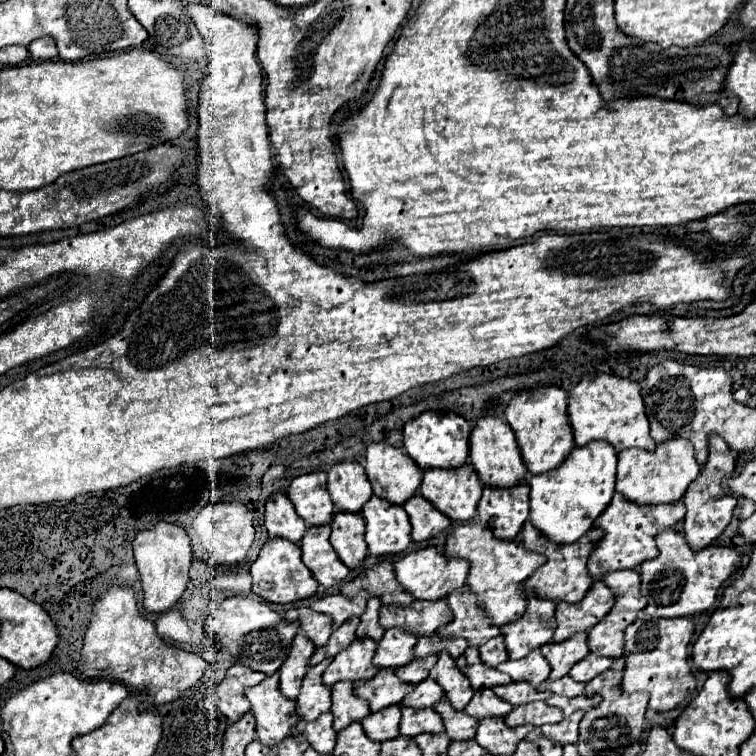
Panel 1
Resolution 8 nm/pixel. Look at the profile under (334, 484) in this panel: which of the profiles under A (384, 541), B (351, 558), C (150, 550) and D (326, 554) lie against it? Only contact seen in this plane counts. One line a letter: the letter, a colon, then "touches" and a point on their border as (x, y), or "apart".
A: touches (365, 503)
B: touches (347, 513)
C: apart
D: apart

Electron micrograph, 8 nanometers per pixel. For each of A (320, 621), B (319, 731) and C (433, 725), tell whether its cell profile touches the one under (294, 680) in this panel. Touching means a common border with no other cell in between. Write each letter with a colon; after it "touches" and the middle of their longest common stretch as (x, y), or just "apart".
A: touches (308, 639)
B: apart
C: apart

